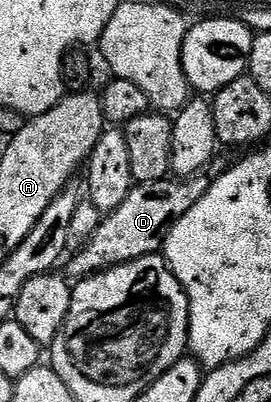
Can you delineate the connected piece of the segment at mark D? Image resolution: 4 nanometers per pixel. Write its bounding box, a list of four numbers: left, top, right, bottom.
[67,172,213,280]

